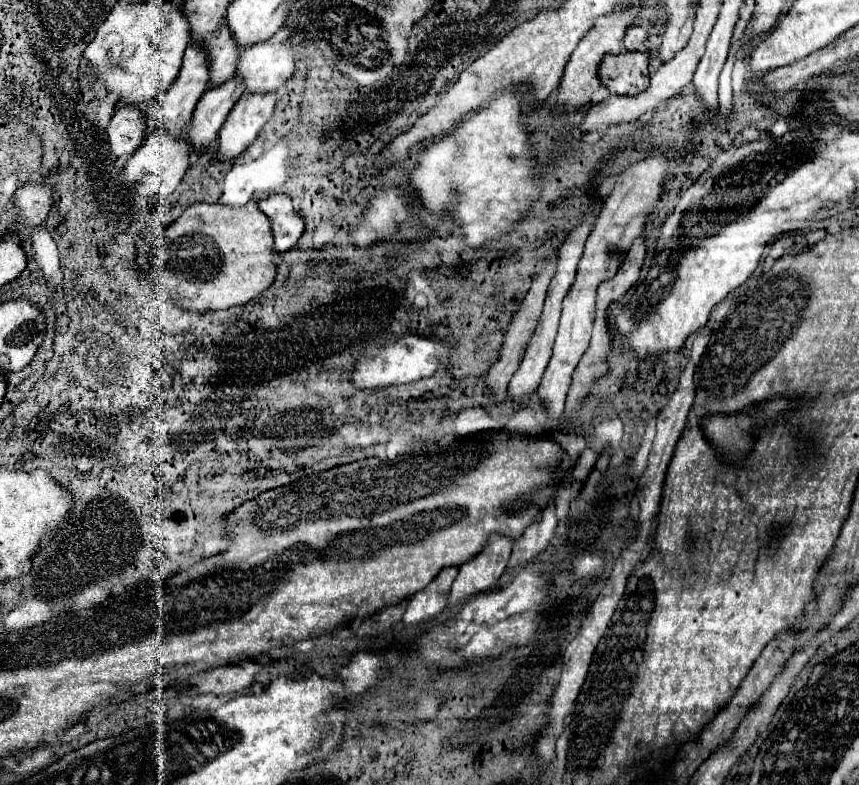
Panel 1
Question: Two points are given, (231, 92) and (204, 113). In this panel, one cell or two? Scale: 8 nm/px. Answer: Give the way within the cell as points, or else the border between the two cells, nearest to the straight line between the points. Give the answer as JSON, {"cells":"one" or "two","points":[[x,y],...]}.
{"cells":"one","points":[[216,98]]}

